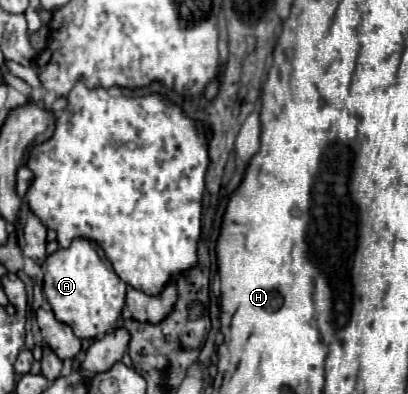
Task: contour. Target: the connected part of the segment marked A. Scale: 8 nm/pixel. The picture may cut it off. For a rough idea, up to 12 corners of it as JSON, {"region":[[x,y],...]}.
{"region":[[86,238],[44,262],[56,320],[78,338],[116,328],[126,284]]}

